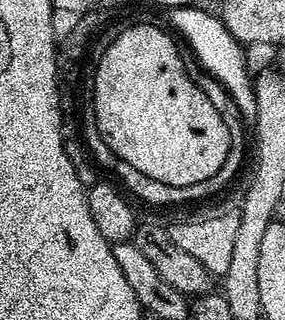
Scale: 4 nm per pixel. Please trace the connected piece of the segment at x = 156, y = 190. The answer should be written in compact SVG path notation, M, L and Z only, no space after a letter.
M171 34L167 41L171 41L171 49L175 49L175 57L179 57L179 65L183 65L183 73L187 73L187 81L191 81L191 85L195 85L195 89L199 89L199 93L203 93L203 101L207 101L207 105L211 105L211 109L215 109L215 117L219 117L219 121L223 121L223 129L227 129L227 153L223 153L223 161L219 161L219 165L215 165L215 173L207 173L207 177L199 177L199 181L187 181L187 185L175 185L175 181L159 181L159 177L150 178L149 175L139 171L139 177L135 177L135 185L139 185L139 181L143 181L143 185L139 185L139 189L135 189L135 185L126 185L126 190L138 200L157 205L189 201L215 192L232 179L238 171L243 157L243 135L241 133L243 125L231 97L223 88L219 90L219 93L211 93L211 89L203 89L203 81L209 81L212 77L200 68L195 58L183 57L185 43L180 38Z

